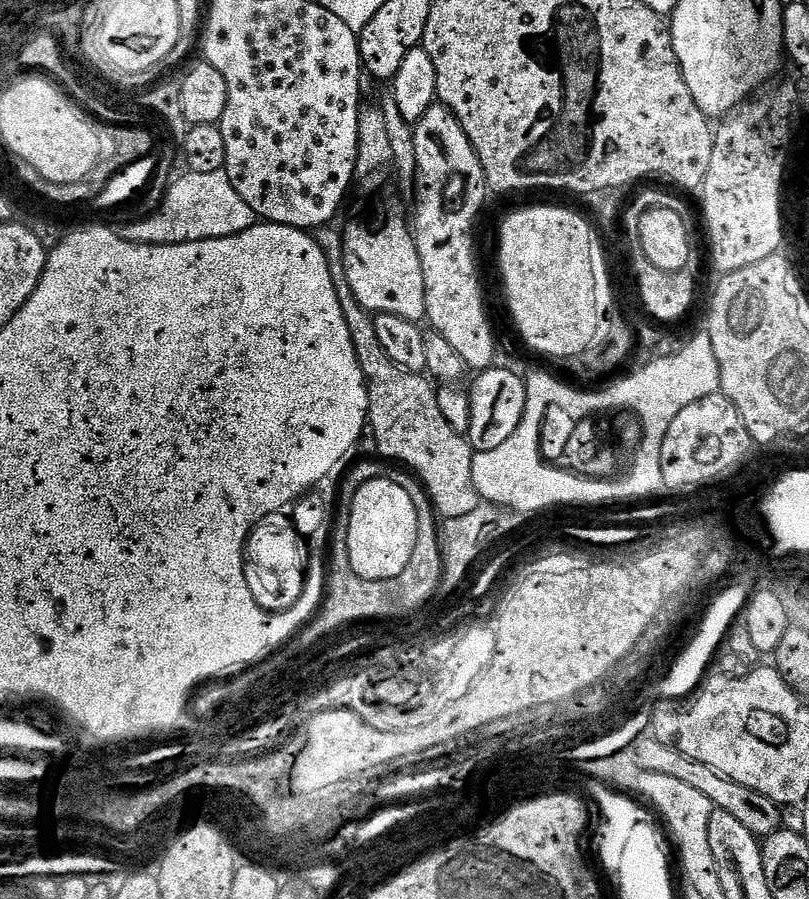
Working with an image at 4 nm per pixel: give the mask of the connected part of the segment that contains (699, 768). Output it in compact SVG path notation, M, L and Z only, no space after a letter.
M646 742L640 746L634 747L634 752L642 752L642 756L636 756L632 763L636 772L645 772L646 774L667 774L670 778L679 778L680 781L686 782L694 790L706 794L710 798L713 809L721 808L726 810L726 814L731 814L750 830L757 838L763 838L781 831L780 812L781 805L776 804L770 798L758 794L758 790L750 790L706 766L702 762L694 762L694 758L686 758L677 748L672 753L668 753L666 748L660 748L659 745Z

